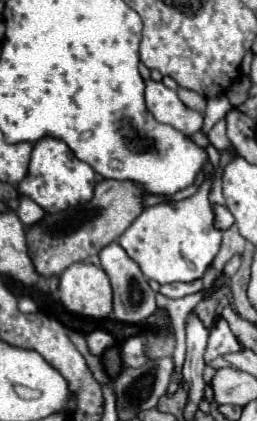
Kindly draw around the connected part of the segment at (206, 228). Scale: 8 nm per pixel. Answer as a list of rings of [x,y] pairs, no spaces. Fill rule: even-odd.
[[[207,163],[204,171],[206,179],[192,197],[178,201],[176,205],[158,203],[144,209],[118,239],[124,251],[140,265],[146,279],[154,279],[160,285],[176,281],[192,283],[202,279],[212,267],[212,261],[220,249],[222,233],[214,227],[214,211],[209,201],[214,174],[212,164]]]

